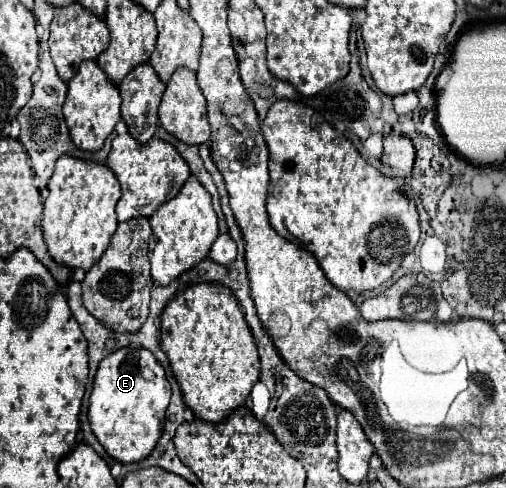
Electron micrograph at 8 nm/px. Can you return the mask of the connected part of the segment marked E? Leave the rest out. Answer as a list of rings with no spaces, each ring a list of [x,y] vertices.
[[[134,346],[120,348],[100,362],[94,378],[88,408],[92,432],[114,460],[138,462],[152,452],[164,430],[164,414],[170,396],[166,372],[150,350]]]

